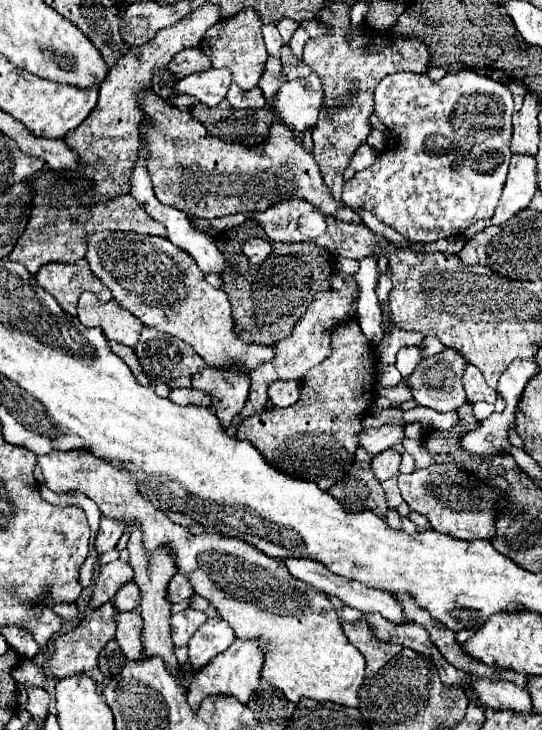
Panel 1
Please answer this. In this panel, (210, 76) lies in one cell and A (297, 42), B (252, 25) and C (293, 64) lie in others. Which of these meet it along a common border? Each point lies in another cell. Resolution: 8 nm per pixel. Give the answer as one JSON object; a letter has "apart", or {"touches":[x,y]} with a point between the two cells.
{"A":"apart","B":{"touches":[227,69]},"C":"apart"}

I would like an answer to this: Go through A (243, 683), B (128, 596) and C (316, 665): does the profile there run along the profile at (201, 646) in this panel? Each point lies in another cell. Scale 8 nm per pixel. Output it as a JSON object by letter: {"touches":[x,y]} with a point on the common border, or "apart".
{"A":{"touches":[215,656]},"B":"apart","C":{"touches":[229,625]}}

